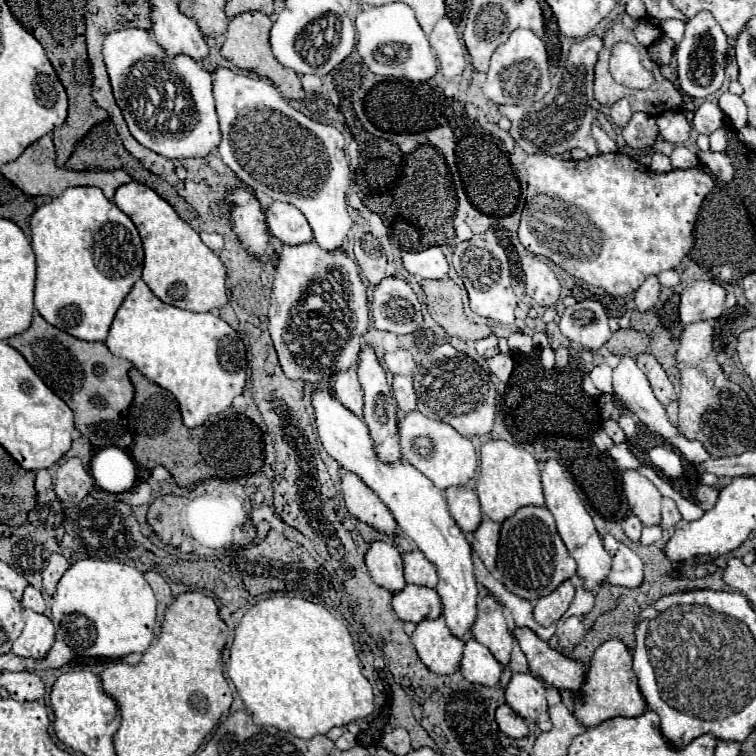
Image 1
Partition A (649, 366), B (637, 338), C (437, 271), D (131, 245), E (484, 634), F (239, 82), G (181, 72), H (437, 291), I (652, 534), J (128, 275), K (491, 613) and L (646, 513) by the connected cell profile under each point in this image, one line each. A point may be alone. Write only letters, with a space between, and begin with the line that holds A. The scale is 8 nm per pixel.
A
B
C
D J
E K
F
G
H
I
L

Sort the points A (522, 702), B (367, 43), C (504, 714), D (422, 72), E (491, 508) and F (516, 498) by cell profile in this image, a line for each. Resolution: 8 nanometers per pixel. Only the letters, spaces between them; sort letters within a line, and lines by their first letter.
A
B D
C
E F

